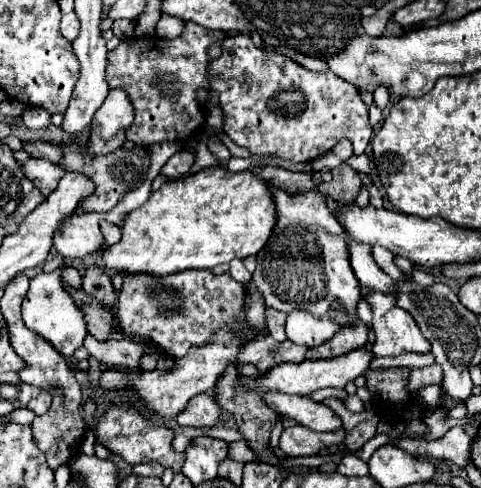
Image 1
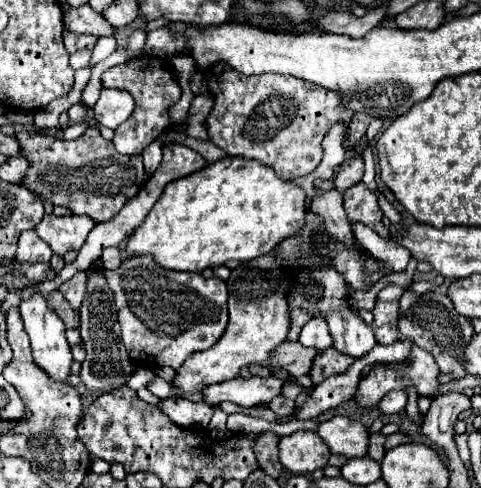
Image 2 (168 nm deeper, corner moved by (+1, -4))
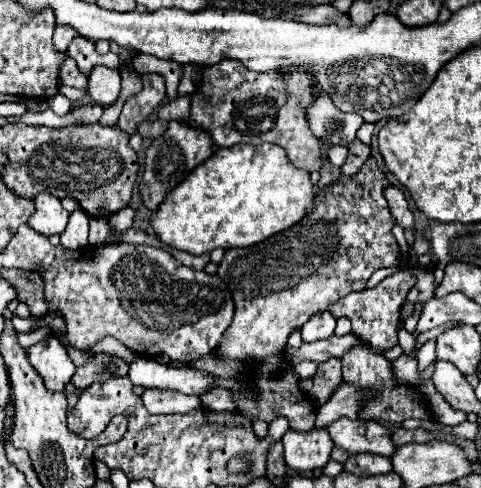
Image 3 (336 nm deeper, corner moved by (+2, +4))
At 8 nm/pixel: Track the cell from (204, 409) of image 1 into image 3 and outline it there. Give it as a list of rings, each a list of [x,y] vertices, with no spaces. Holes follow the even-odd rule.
[[[146,390],[142,394],[142,402],[152,414],[188,414],[202,406],[200,398],[186,396],[174,390]]]

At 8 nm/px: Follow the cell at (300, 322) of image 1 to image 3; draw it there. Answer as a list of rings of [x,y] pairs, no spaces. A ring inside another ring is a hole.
[[[326,310],[320,314],[314,314],[314,318],[310,318],[304,326],[302,326],[302,340],[304,342],[314,342],[314,340],[322,340],[334,334],[336,328],[336,318]]]

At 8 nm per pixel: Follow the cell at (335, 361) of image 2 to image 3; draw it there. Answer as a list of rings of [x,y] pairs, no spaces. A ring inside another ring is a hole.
[[[330,358],[322,364],[318,364],[318,370],[314,374],[314,386],[312,386],[312,398],[316,400],[318,406],[322,406],[334,388],[342,384],[342,368],[338,358]]]

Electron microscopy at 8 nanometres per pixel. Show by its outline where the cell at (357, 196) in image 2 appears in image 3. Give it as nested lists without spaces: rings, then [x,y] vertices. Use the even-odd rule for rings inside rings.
[[[370,158],[360,172],[354,176],[342,176],[334,188],[316,196],[314,210],[302,218],[302,222],[292,228],[278,232],[274,238],[268,238],[256,246],[228,250],[224,260],[218,266],[218,276],[226,280],[234,298],[234,318],[228,330],[224,332],[216,356],[232,360],[264,360],[274,354],[282,354],[286,340],[292,330],[306,324],[316,312],[328,310],[330,304],[366,288],[368,278],[378,268],[398,268],[400,266],[400,246],[392,236],[394,218],[388,210],[382,190],[388,186],[386,174],[378,168],[376,160]]]

